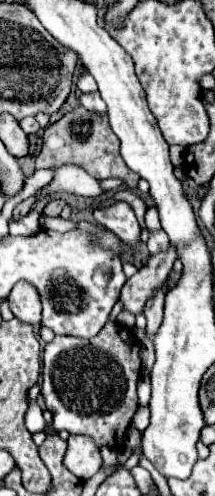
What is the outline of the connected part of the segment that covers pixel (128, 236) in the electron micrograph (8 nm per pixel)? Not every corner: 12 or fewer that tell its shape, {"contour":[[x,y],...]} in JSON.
{"contour":[[127,202],[93,210],[97,224],[129,248],[139,246],[141,228]]}

